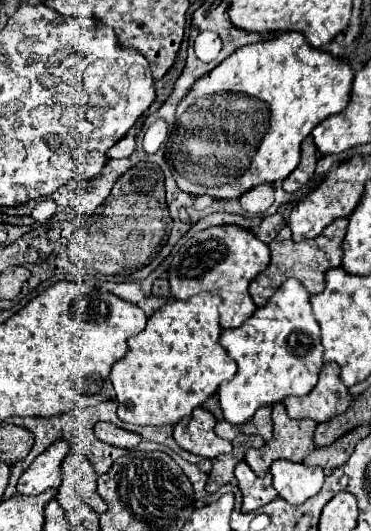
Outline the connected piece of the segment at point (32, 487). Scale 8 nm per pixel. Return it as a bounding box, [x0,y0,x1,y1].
[18,439,68,495]

